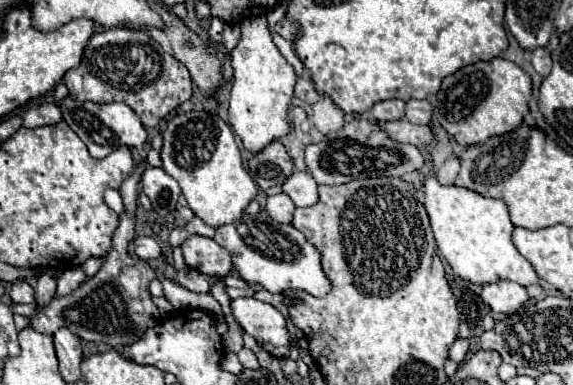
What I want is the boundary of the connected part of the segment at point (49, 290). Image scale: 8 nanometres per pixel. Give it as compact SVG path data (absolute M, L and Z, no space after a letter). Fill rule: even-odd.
M43 273L37 277L37 289L35 289L35 301L39 307L47 305L51 301L51 297L55 295L55 287L57 287L57 279Z

